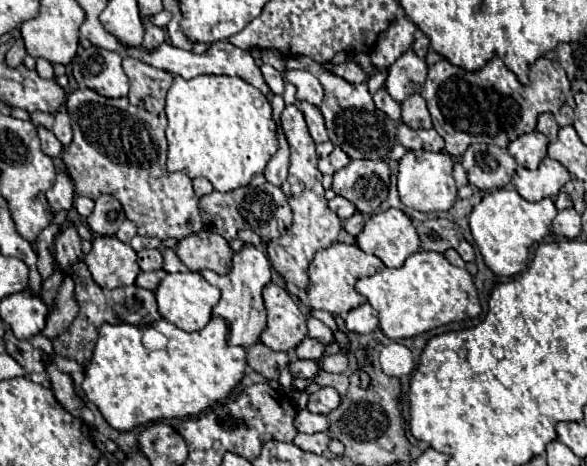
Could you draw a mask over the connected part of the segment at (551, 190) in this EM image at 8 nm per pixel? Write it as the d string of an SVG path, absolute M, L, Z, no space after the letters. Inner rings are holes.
M543 158L537 170L519 166L513 174L513 186L525 200L539 202L547 196L555 196L569 178L567 168L563 168L557 160Z

